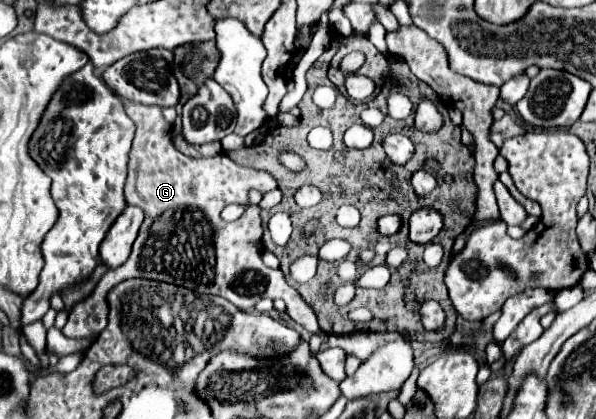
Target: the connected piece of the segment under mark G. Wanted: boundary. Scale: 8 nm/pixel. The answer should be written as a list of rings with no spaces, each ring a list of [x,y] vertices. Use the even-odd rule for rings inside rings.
[[[131,103],[127,107],[127,115],[135,121],[137,133],[129,153],[125,201],[141,207],[145,211],[145,221],[133,243],[129,259],[121,267],[109,269],[99,279],[93,293],[73,305],[63,333],[71,339],[97,337],[105,329],[109,313],[105,295],[111,287],[129,277],[147,277],[181,285],[197,293],[219,295],[241,311],[253,309],[263,297],[283,299],[289,307],[291,319],[309,333],[317,333],[317,315],[311,305],[303,301],[297,289],[287,285],[281,271],[269,269],[263,263],[261,251],[257,249],[257,243],[261,243],[263,237],[261,209],[259,205],[249,205],[247,193],[253,187],[259,191],[275,189],[277,181],[267,171],[241,167],[229,159],[229,151],[244,147],[244,138],[229,134],[221,141],[222,151],[215,157],[191,159],[175,149],[171,125],[163,119],[161,107]],[[231,203],[249,205],[249,209],[245,209],[237,221],[227,223],[221,219],[221,211]]]

